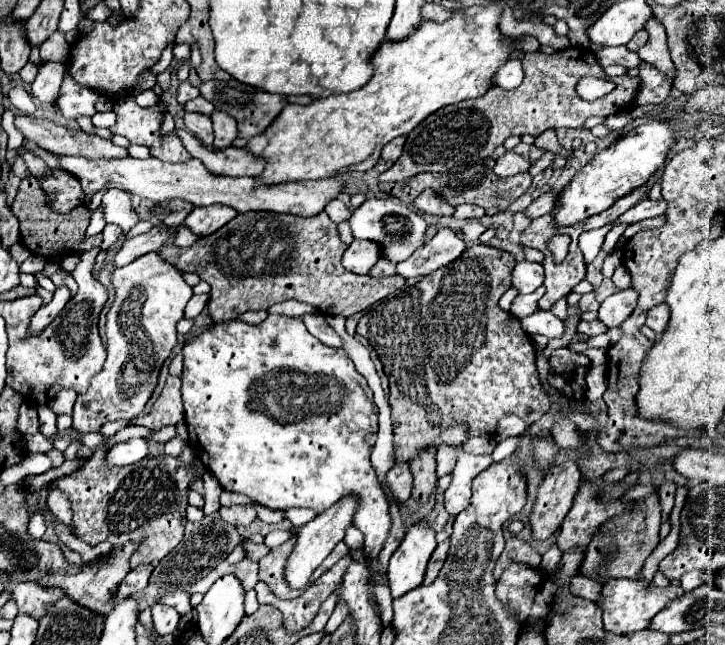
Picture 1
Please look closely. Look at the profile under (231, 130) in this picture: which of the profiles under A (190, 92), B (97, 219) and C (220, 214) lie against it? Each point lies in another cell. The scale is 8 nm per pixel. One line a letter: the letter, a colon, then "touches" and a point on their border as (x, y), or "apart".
A: apart
B: apart
C: apart

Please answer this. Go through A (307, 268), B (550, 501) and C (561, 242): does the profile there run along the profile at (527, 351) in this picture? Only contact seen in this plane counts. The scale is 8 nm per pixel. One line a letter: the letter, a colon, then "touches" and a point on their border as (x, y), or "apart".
A: touches (387, 297)
B: apart
C: apart

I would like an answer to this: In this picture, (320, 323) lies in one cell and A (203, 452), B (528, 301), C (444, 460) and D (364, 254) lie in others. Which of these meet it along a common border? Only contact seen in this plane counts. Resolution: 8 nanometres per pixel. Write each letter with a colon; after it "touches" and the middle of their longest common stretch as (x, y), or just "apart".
A: touches (315, 336)
B: apart
C: apart
D: apart

